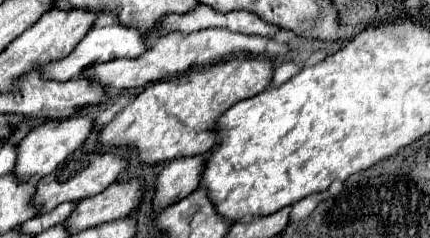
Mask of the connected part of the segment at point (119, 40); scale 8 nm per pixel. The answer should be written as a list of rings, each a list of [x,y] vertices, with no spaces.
[[[111,25],[111,27],[101,27],[101,29],[91,29],[81,41],[79,45],[71,51],[69,57],[53,63],[53,65],[47,65],[45,69],[41,69],[41,75],[43,77],[49,77],[49,79],[55,79],[55,81],[69,81],[69,79],[75,79],[75,77],[81,77],[85,73],[87,67],[95,65],[95,63],[107,63],[107,61],[113,61],[113,59],[121,59],[121,57],[141,57],[145,51],[149,49],[145,37],[133,29],[133,27],[121,27],[121,25]]]

